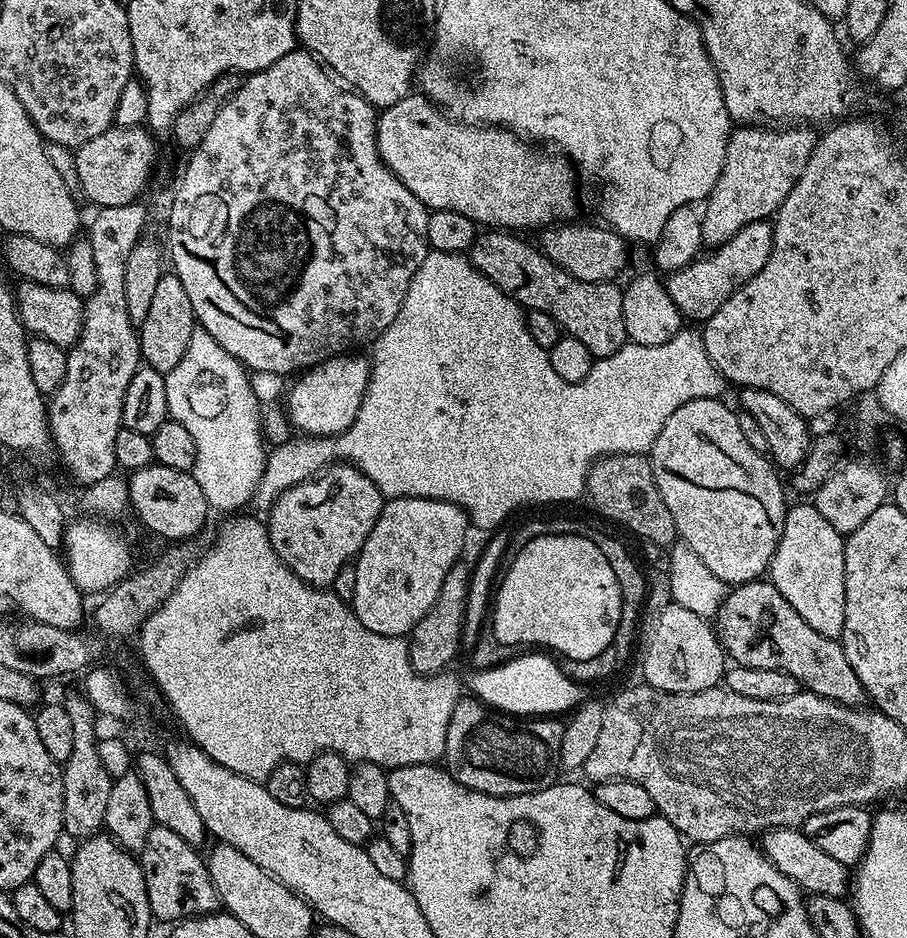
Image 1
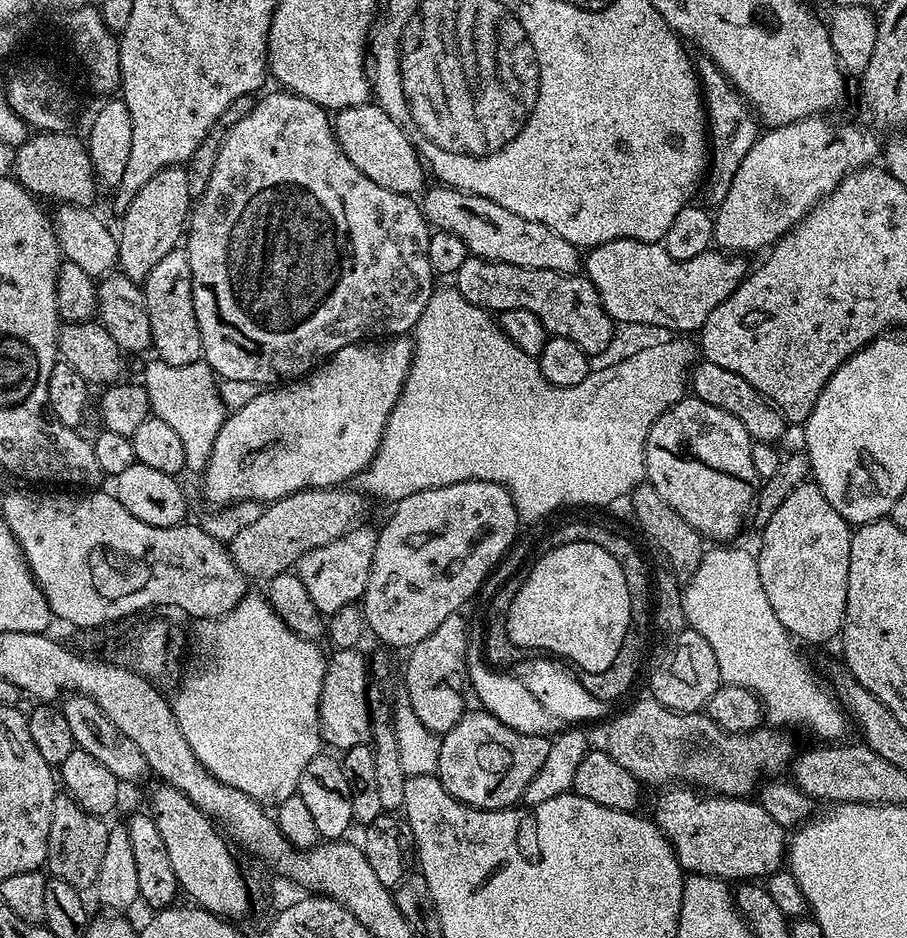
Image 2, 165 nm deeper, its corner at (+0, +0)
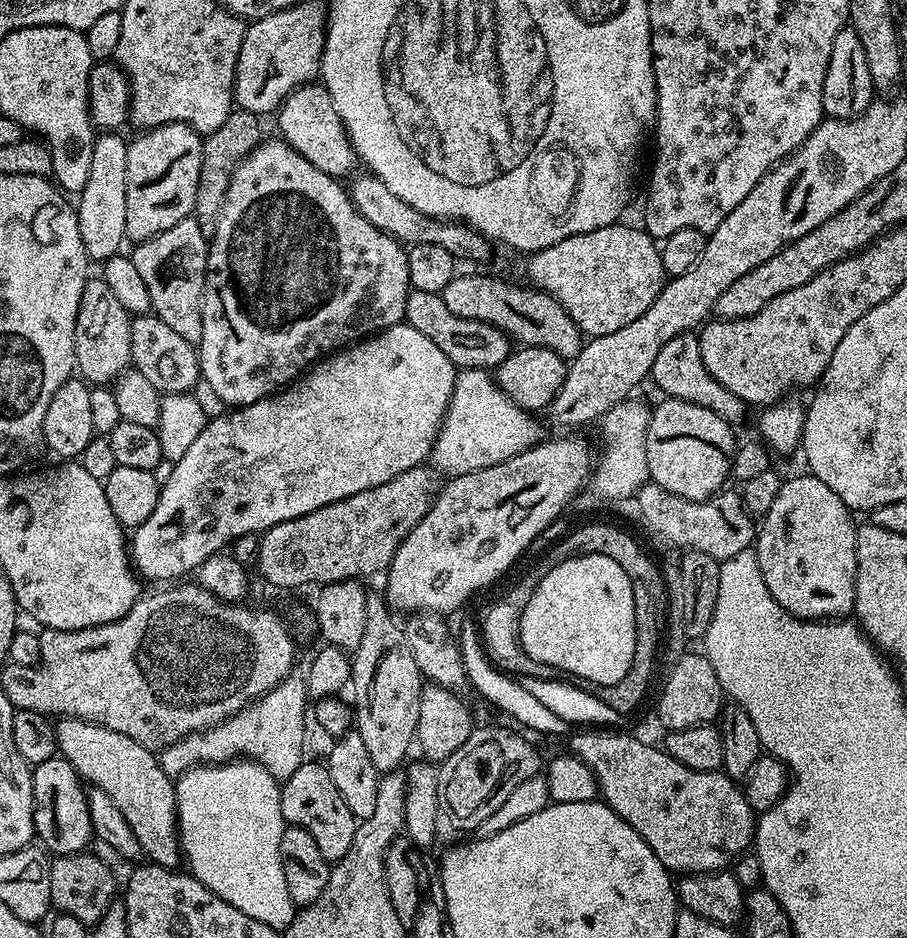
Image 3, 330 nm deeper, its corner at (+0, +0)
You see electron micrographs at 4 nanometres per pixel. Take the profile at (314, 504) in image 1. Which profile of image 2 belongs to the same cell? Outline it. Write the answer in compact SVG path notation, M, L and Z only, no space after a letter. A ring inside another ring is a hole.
M357 526L350 529L342 538L326 546L318 546L296 561L294 571L302 586L314 601L321 616L333 616L342 606L363 601L366 582L370 578L370 566L374 562L377 529Z

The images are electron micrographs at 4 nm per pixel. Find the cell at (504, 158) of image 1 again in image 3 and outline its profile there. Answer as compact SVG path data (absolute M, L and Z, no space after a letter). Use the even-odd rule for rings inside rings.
M323 83L303 84L301 88L292 91L280 105L279 116L279 135L291 148L298 150L306 162L318 166L318 170L344 178L344 175L347 177L353 171L352 167L357 167L358 157L352 149L352 143L348 141L348 131L344 129L342 118L338 118L338 110L334 110L334 102Z

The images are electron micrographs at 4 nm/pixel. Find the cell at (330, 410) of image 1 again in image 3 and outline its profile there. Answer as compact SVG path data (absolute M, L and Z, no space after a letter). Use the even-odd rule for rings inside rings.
M401 322L395 324L393 328L385 328L382 332L357 340L355 344L323 357L311 365L310 370L305 371L271 398L225 411L223 416L209 419L202 434L198 434L198 438L190 446L190 450L186 450L186 454L182 454L182 458L178 458L171 465L172 473L166 478L163 477L158 506L154 506L154 514L150 514L150 518L146 518L146 522L142 522L142 526L138 526L131 533L130 559L133 569L145 581L146 579L164 580L160 582L179 581L187 577L184 576L187 572L195 573L199 570L202 562L206 562L206 558L217 555L223 549L220 548L223 544L231 545L238 538L242 538L242 534L262 534L278 522L310 514L310 510L318 510L330 502L350 498L350 494L382 486L382 482L390 482L390 478L406 470L421 467L429 459L440 423L444 420L444 411L448 408L449 398L452 396L457 371L456 365L450 362L450 358L446 358L446 354L442 354L442 350L438 350L438 346L434 346L434 342L430 342L430 338L426 338L426 334L414 330L414 326L406 322Z

